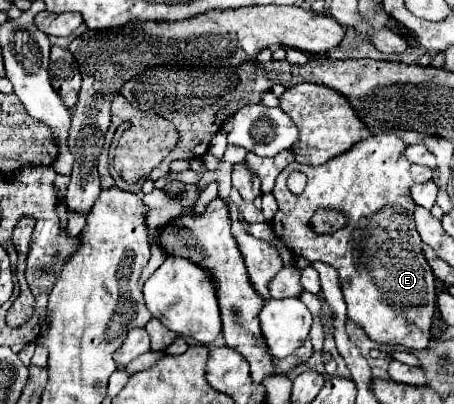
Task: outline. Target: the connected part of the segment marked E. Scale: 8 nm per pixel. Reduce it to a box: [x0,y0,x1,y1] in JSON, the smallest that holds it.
[272,134,436,350]

